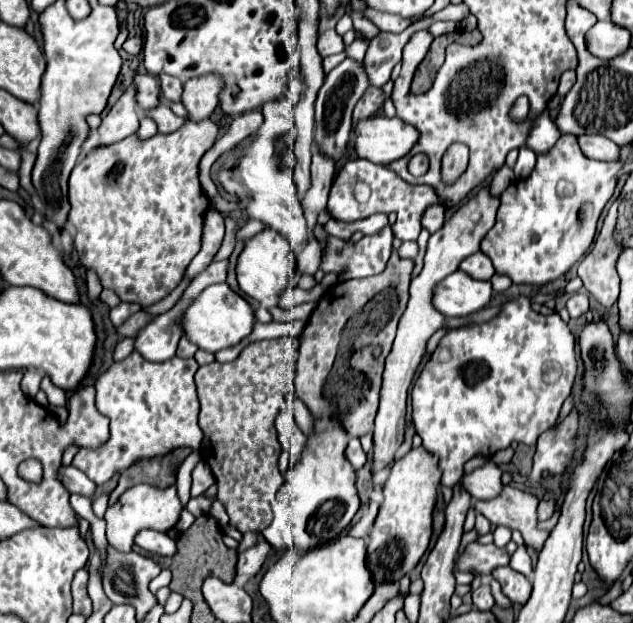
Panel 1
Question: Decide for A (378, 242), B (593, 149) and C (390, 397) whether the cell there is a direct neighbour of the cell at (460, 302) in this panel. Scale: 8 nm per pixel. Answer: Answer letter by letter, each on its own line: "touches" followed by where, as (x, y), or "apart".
A: apart
B: apart
C: touches (434, 291)

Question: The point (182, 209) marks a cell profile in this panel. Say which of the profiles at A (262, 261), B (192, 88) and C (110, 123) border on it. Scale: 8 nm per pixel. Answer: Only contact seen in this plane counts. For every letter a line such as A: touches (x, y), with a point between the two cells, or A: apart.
A: apart
B: touches (199, 121)
C: touches (118, 141)

